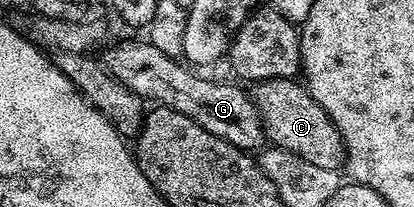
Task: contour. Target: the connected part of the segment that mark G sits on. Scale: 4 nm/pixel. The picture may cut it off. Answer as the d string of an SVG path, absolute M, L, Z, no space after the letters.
M124 40L114 45L102 56L102 63L110 75L118 78L122 86L134 90L141 100L153 100L153 105L178 110L178 114L194 118L202 130L230 142L235 148L253 150L256 147L259 149L260 143L265 143L264 123L260 121L256 103L247 91L239 88L239 83L223 84L220 80L207 80L187 63L167 56L149 42L139 44L136 40Z

